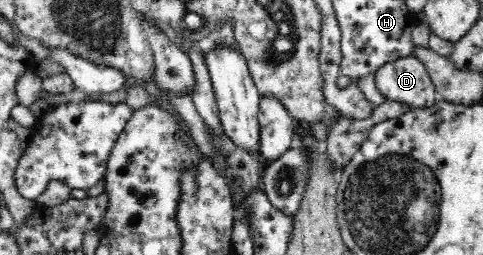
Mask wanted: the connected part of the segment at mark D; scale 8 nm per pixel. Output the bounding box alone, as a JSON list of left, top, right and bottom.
[375,56,437,107]

